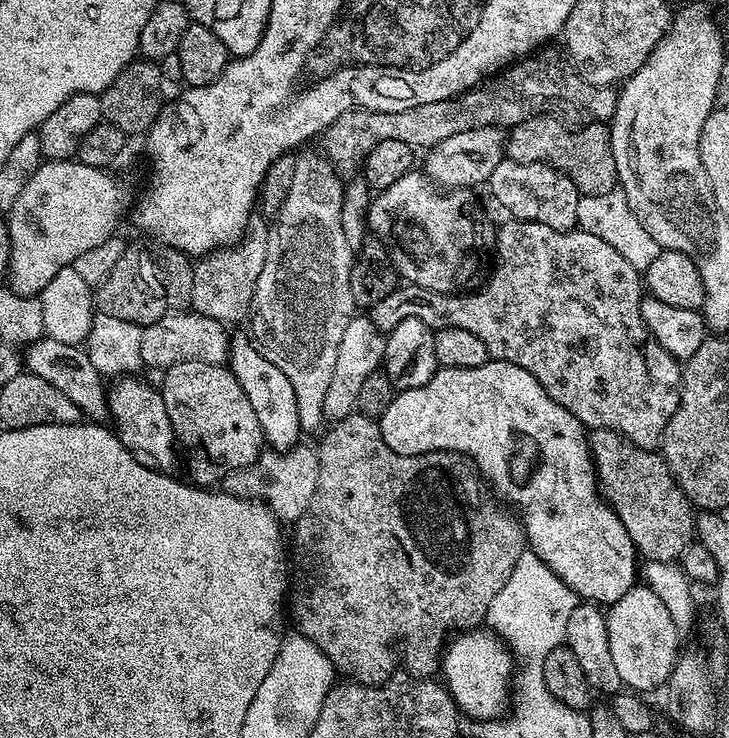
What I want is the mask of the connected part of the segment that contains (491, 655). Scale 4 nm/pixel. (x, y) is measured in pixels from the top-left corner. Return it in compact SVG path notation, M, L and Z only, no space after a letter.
M491 630L461 631L442 653L442 676L443 672L443 683L448 693L454 698L456 707L465 717L473 716L471 719L476 722L499 720L509 711L510 693L514 688L514 657L511 648L495 632Z

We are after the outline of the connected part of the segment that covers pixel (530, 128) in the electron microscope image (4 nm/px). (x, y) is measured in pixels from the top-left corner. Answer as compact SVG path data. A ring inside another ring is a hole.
M552 114L532 116L528 120L520 120L513 128L506 132L506 156L514 162L542 162L564 172L574 182L581 196L593 196L594 194L606 194L612 192L618 186L616 179L616 167L614 166L614 150L610 146L609 125L604 122L588 122L583 125L581 132L575 132L563 119Z

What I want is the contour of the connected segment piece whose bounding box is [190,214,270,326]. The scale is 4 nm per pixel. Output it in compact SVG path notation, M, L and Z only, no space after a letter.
M254 214L248 219L248 229L244 235L234 244L226 248L217 248L216 251L199 257L194 264L194 286L192 287L192 298L190 301L191 311L197 312L199 316L214 318L225 326L232 326L235 320L240 320L249 315L252 311L252 299L254 290L260 283L262 266L266 266L266 246L268 245L268 234L270 224L263 215Z

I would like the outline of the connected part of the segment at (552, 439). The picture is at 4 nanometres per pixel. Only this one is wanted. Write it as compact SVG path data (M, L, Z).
M490 358L482 366L474 366L470 370L437 367L430 382L426 382L422 387L397 391L392 397L390 406L386 406L384 413L378 417L378 423L386 446L390 446L390 450L394 450L398 454L413 456L423 452L461 452L463 456L467 456L469 460L473 461L480 469L481 476L490 485L491 491L505 505L511 506L518 513L518 519L524 526L527 547L535 552L538 558L542 558L542 562L546 562L546 566L550 566L550 570L554 570L581 601L610 606L614 602L618 602L618 598L622 598L631 588L637 587L638 564L636 568L636 560L638 561L638 553L626 526L620 521L620 516L614 514L612 507L600 495L600 489L596 483L596 468L592 465L592 452L588 449L589 433L577 416L570 414L570 410L558 406L558 402L554 402L554 398L550 398L550 394L546 394L546 390L542 390L538 378L534 378L534 374L522 370L522 366L514 366L505 360Z

